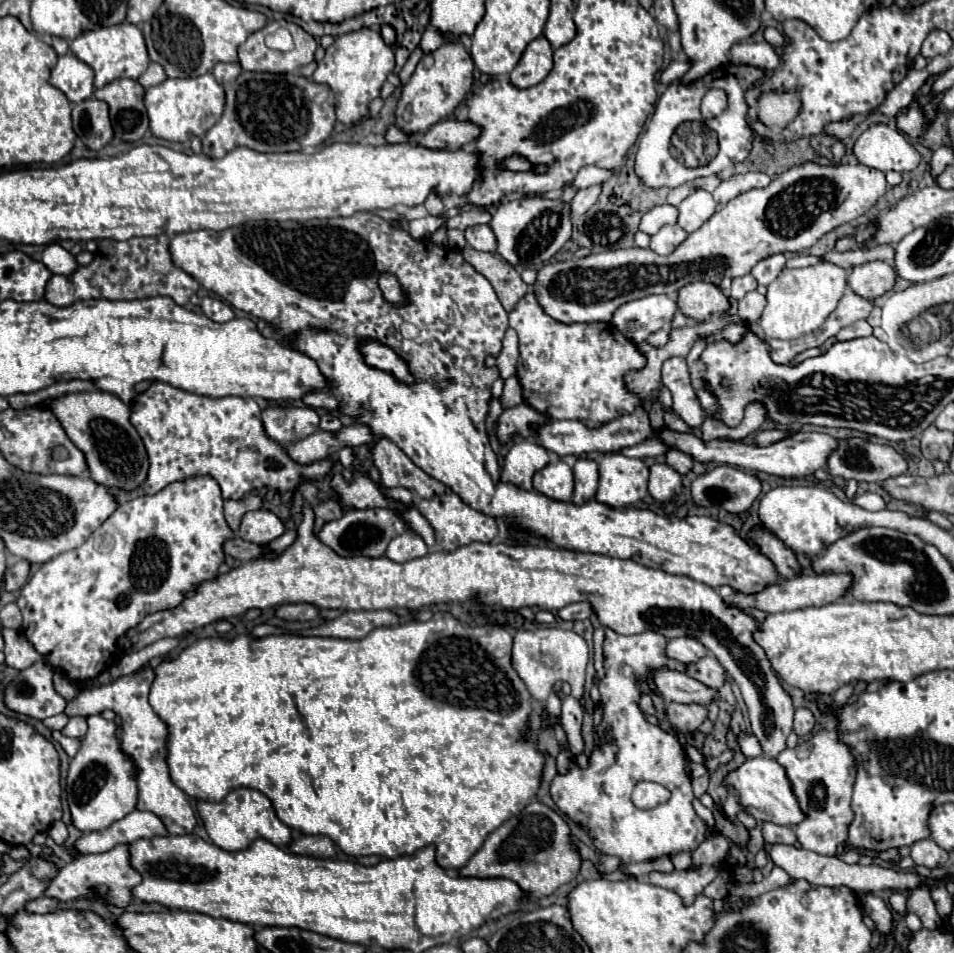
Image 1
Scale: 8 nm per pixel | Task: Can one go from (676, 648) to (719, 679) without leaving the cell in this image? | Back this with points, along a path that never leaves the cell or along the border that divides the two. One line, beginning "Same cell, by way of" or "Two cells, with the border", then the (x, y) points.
Two cells, with the border (685, 664), (694, 663), (695, 661), (701, 659), (701, 657), (706, 657), (708, 654)

